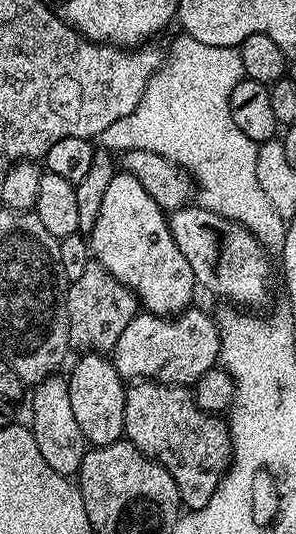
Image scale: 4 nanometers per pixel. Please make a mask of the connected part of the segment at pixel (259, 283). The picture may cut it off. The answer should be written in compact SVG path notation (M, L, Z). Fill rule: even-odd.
M199 205L180 207L167 216L167 221L174 243L178 245L178 249L182 249L182 257L190 261L190 269L203 290L205 287L210 294L217 295L220 299L229 299L232 302L229 304L242 309L260 309L256 307L267 301L268 294L272 291L272 263L264 256L267 255L266 248L241 223Z

